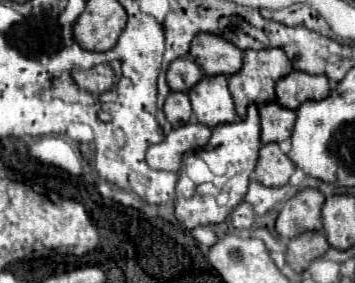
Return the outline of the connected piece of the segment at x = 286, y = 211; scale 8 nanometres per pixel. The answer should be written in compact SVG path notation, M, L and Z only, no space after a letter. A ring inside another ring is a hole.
M302 190L290 198L276 220L276 232L282 238L294 238L304 232L322 230L322 210L324 194L318 190Z

